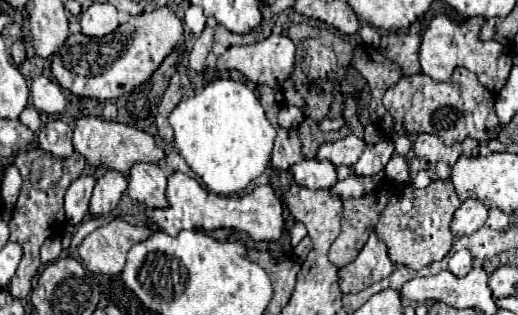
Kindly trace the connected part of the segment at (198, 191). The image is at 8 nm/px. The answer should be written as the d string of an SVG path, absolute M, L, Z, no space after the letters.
M175 171L167 179L167 207L163 209L145 209L149 221L153 221L167 235L179 235L183 229L203 229L213 231L219 227L237 229L249 233L255 241L275 241L283 231L283 207L275 197L269 185L259 185L245 195L217 195L201 187L193 177L187 177L181 171Z

